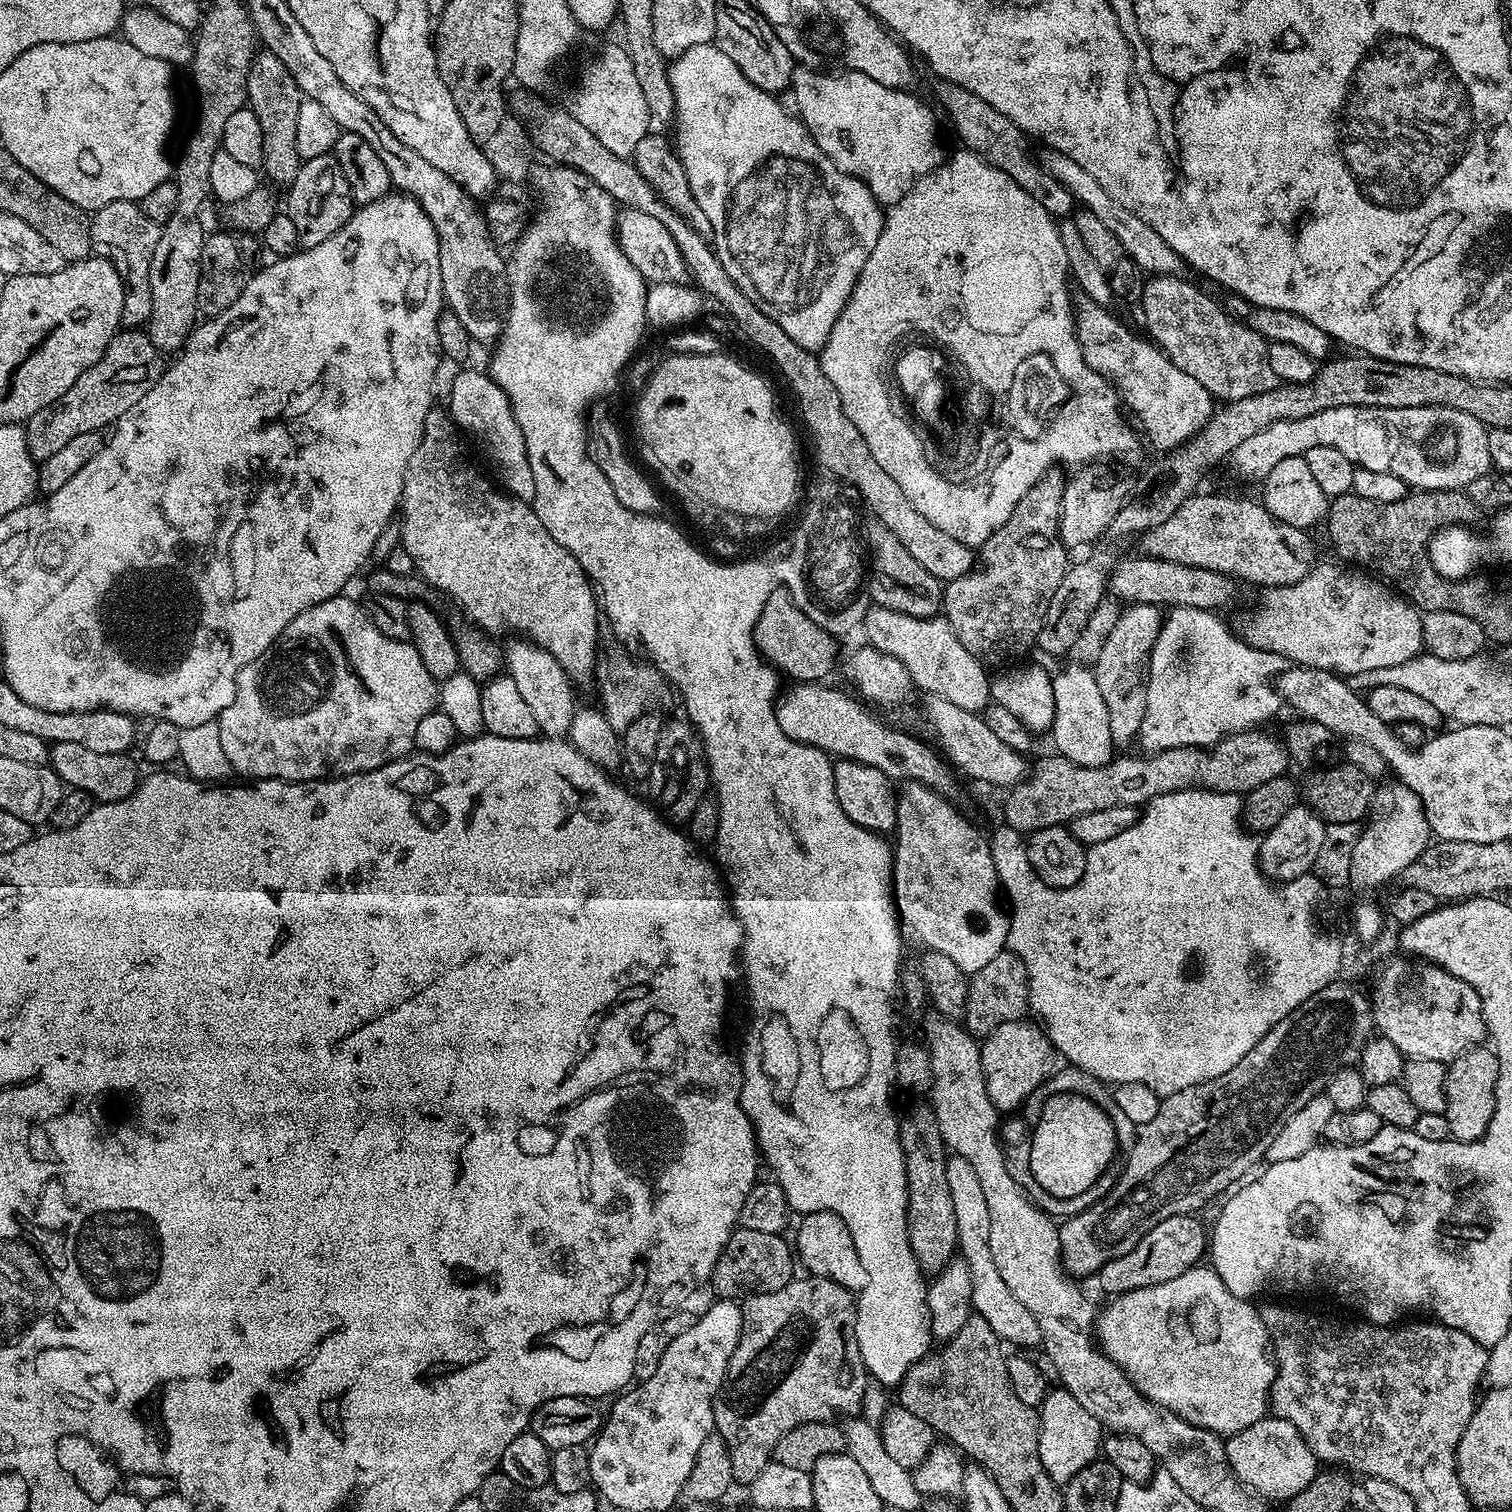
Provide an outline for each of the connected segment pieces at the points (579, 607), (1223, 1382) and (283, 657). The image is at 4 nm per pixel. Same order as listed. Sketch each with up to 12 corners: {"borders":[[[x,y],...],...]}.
{"borders":[[[447,411],[406,470],[399,543],[473,625],[591,681],[592,581],[480,476]],[[1211,1266],[1112,1296],[1098,1347],[1221,1438],[1269,1415],[1276,1362]],[[341,594],[238,674],[218,717],[248,780],[416,748],[438,682]]]}

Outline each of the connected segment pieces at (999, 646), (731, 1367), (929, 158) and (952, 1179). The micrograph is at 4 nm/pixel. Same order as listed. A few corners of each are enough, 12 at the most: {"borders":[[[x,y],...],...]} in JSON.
{"borders":[[[1056,470],[942,588],[985,665],[1036,644],[1069,570]],[[853,1289],[743,1301],[712,1402],[737,1485],[794,1426],[861,1415]],[[793,71],[817,146],[896,204],[942,163],[911,91],[861,72]],[[949,1155],[946,1183],[972,1306],[1005,1345],[1039,1349],[1042,1330],[990,1250],[974,1166]]]}

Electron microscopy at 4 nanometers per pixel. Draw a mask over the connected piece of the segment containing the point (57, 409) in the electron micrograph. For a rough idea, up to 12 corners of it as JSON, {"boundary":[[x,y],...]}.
{"boundary":[[121,330],[26,422],[32,459],[100,432],[158,382],[147,331]]}

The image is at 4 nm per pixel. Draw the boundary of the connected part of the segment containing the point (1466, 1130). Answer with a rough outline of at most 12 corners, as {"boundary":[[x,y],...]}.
{"boundary":[[1467,1048],[1447,1065],[1451,1139],[1480,1140],[1494,1114],[1498,1058]]}

